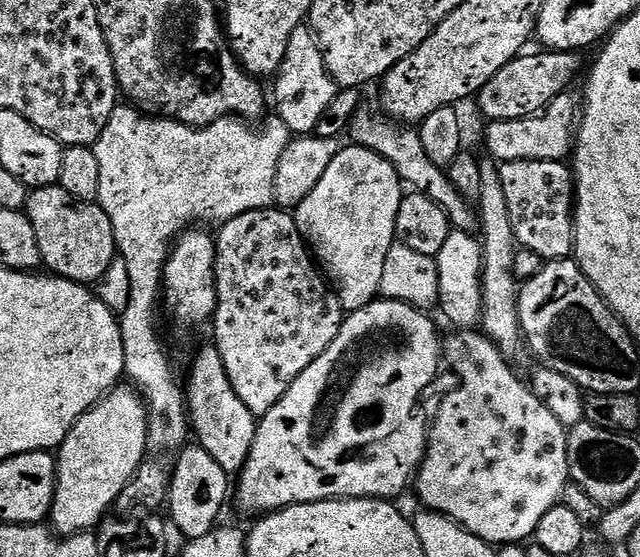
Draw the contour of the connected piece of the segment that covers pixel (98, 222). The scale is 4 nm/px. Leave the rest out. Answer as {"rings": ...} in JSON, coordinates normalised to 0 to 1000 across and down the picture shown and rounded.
{"rings":[[[91,330],[72,332],[44,345],[39,381],[45,400],[52,400],[52,422],[58,422],[66,481],[84,496],[142,515],[183,463],[177,400],[170,400],[170,386],[148,361],[120,357]]]}

